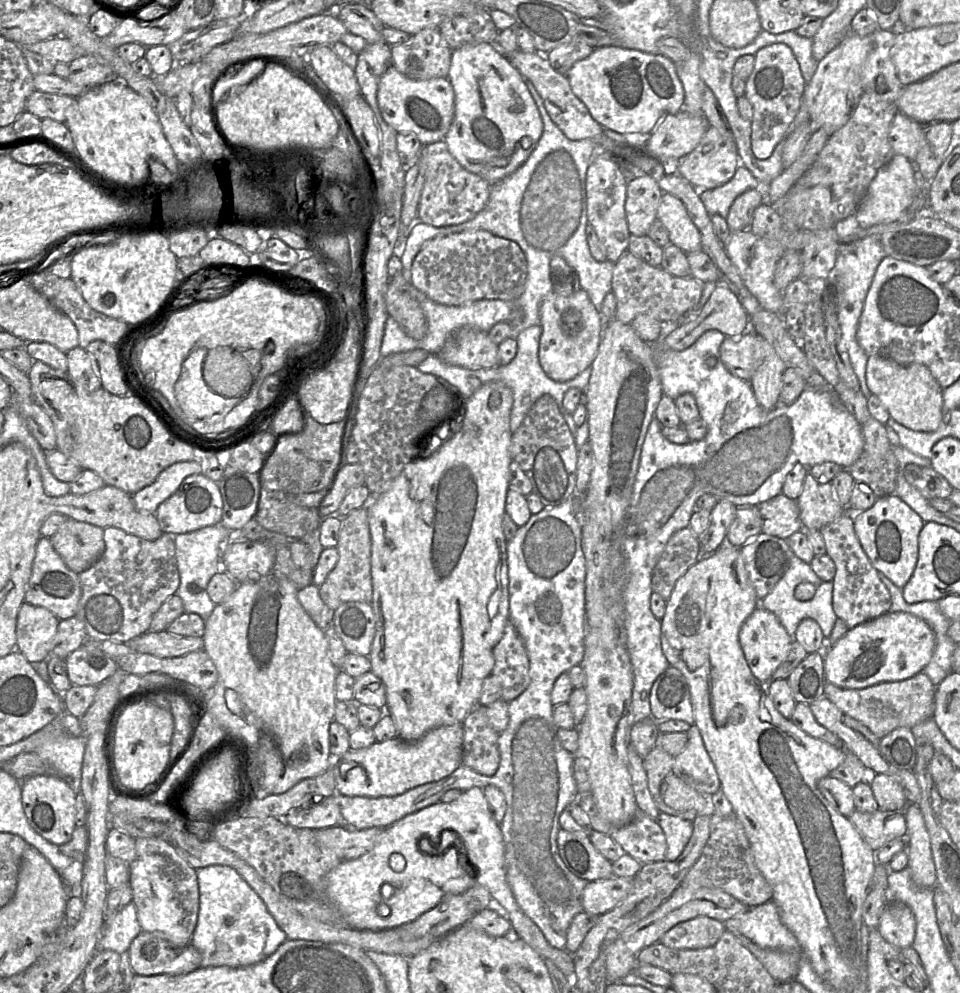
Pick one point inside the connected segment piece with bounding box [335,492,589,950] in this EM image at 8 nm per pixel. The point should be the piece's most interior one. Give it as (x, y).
(546, 565)

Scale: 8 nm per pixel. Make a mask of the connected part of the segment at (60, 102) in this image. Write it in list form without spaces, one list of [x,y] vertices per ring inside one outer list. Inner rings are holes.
[[[33,91],[26,101],[26,111],[40,119],[50,118],[66,122],[66,110],[77,98],[65,95]]]

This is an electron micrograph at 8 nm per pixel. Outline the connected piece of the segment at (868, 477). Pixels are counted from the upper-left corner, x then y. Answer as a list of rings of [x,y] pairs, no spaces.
[[[870,417],[862,424],[863,451],[848,469],[857,483],[869,487],[877,498],[893,495],[899,462],[893,452],[885,424]]]

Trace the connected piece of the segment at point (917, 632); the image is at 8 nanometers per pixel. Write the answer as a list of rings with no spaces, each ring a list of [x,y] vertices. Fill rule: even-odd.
[[[888,612],[860,624],[832,646],[823,649],[824,677],[845,689],[862,689],[882,682],[901,681],[923,672],[935,648],[935,634],[921,618],[906,612]]]

